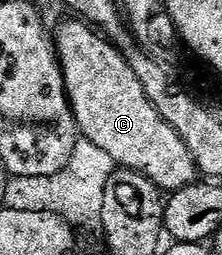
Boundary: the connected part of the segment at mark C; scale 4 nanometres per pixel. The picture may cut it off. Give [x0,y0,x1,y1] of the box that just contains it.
[53,17,197,193]

